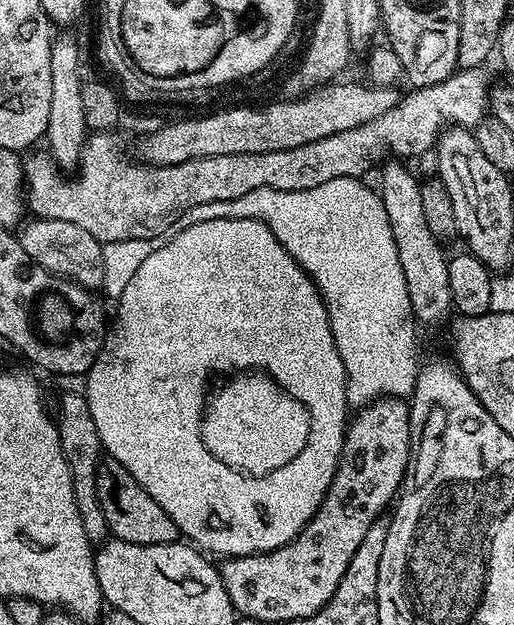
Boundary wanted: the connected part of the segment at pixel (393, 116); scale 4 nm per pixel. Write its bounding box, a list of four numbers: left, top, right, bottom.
[23,67,489,245]

